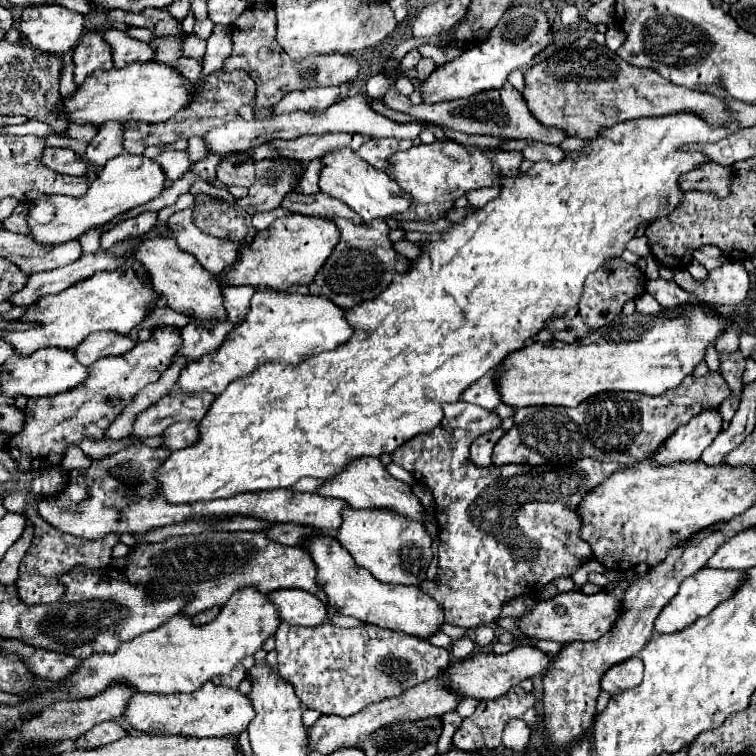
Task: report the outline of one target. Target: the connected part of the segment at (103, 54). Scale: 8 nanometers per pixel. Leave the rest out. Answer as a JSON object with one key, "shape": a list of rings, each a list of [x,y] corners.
{"shape":[[[88,32],[82,36],[80,44],[74,48],[74,82],[82,84],[94,70],[110,70],[112,50],[110,44],[98,32]]]}

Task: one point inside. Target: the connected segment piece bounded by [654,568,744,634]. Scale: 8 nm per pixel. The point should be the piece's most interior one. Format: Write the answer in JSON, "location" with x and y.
{"location":[699,595]}

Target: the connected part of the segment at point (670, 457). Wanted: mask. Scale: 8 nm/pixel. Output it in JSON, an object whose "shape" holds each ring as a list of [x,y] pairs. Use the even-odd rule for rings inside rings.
{"shape":[[[716,408],[702,410],[686,426],[680,426],[660,450],[656,450],[654,460],[660,464],[668,462],[692,462],[712,444],[712,440],[722,430],[722,416]]]}

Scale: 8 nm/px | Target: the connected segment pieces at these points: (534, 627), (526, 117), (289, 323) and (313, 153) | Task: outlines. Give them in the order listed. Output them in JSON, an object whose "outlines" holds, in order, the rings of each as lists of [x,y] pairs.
{"outlines":[[[[570,590],[570,592],[556,594],[550,600],[536,602],[528,610],[528,614],[522,614],[518,618],[516,626],[520,634],[528,640],[554,640],[560,644],[568,644],[574,640],[584,640],[584,642],[598,640],[612,628],[618,616],[620,616],[620,600],[610,592],[602,590],[598,594],[588,596],[580,590]]],[[[386,58],[384,64],[384,74],[390,80],[390,86],[386,90],[386,94],[382,96],[384,106],[392,108],[392,110],[400,110],[406,112],[418,120],[430,120],[442,128],[454,128],[466,134],[488,134],[488,136],[496,136],[496,138],[522,138],[522,140],[538,140],[544,144],[552,144],[558,146],[566,134],[556,130],[556,128],[546,128],[542,126],[526,108],[526,102],[522,98],[522,94],[508,82],[502,88],[496,90],[488,90],[488,92],[478,92],[476,96],[470,98],[460,98],[460,100],[450,100],[450,102],[442,102],[438,104],[438,108],[428,108],[428,106],[412,106],[408,96],[400,96],[400,92],[396,90],[394,82],[396,78],[402,74],[400,70],[400,60],[394,58]]],[[[256,290],[244,322],[240,322],[240,326],[230,332],[228,340],[222,344],[220,350],[204,356],[202,360],[186,364],[186,368],[180,372],[178,384],[184,394],[210,392],[218,396],[232,380],[254,372],[260,364],[278,360],[294,366],[314,352],[332,350],[348,342],[350,336],[352,328],[344,320],[344,310],[322,296]]],[[[322,134],[322,136],[300,136],[294,140],[274,140],[272,144],[262,144],[254,148],[254,160],[264,160],[268,156],[284,154],[288,158],[304,160],[308,164],[310,160],[316,160],[316,156],[332,148],[348,146],[356,150],[366,140],[368,138],[360,134]]]]}

